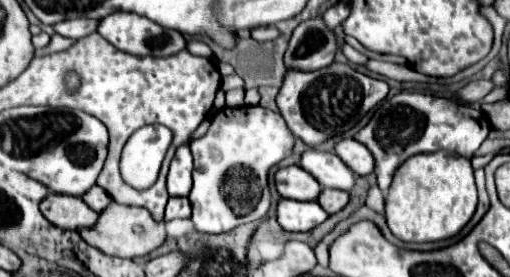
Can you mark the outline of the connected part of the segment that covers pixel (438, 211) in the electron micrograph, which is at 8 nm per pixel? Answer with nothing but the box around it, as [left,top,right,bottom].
[385,152,477,242]

